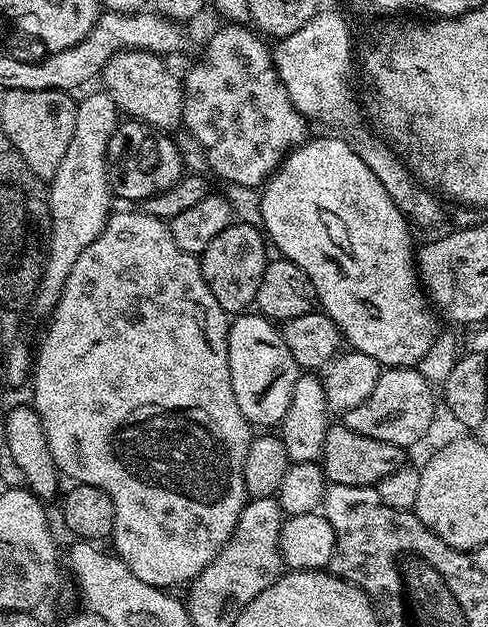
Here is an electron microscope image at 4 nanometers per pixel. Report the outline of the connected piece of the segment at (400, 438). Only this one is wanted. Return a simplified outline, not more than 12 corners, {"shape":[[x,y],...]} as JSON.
{"shape":[[412,367],[382,370],[347,429],[412,448],[429,431],[433,387]]}

